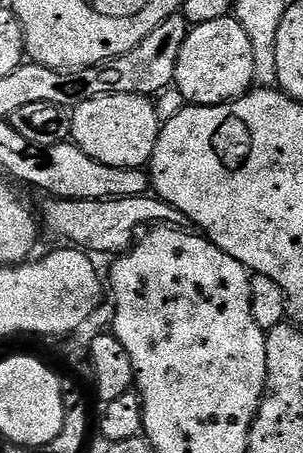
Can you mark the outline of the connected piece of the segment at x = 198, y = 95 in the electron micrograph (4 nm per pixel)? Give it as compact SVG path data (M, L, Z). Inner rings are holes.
M235 17L209 20L209 24L191 26L181 56L177 56L177 72L173 86L187 104L216 106L240 98L255 82L255 49L245 36L245 28Z

